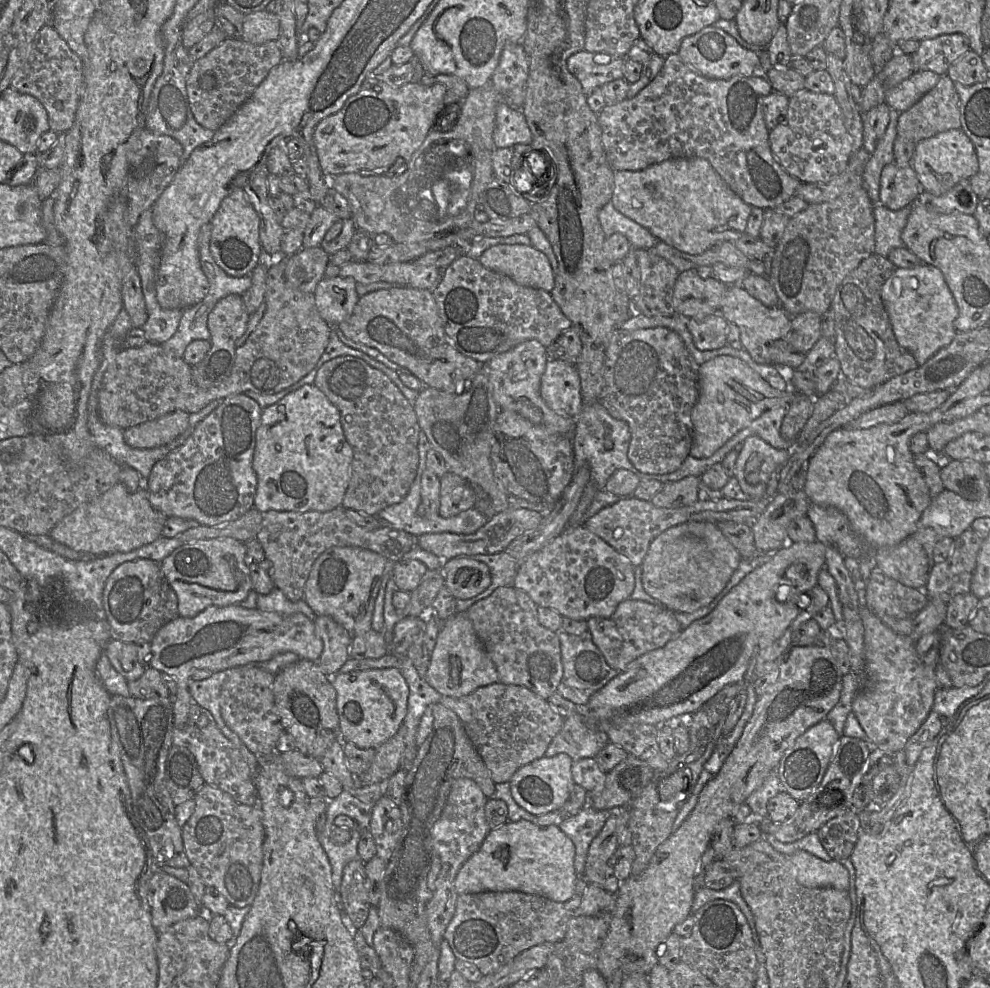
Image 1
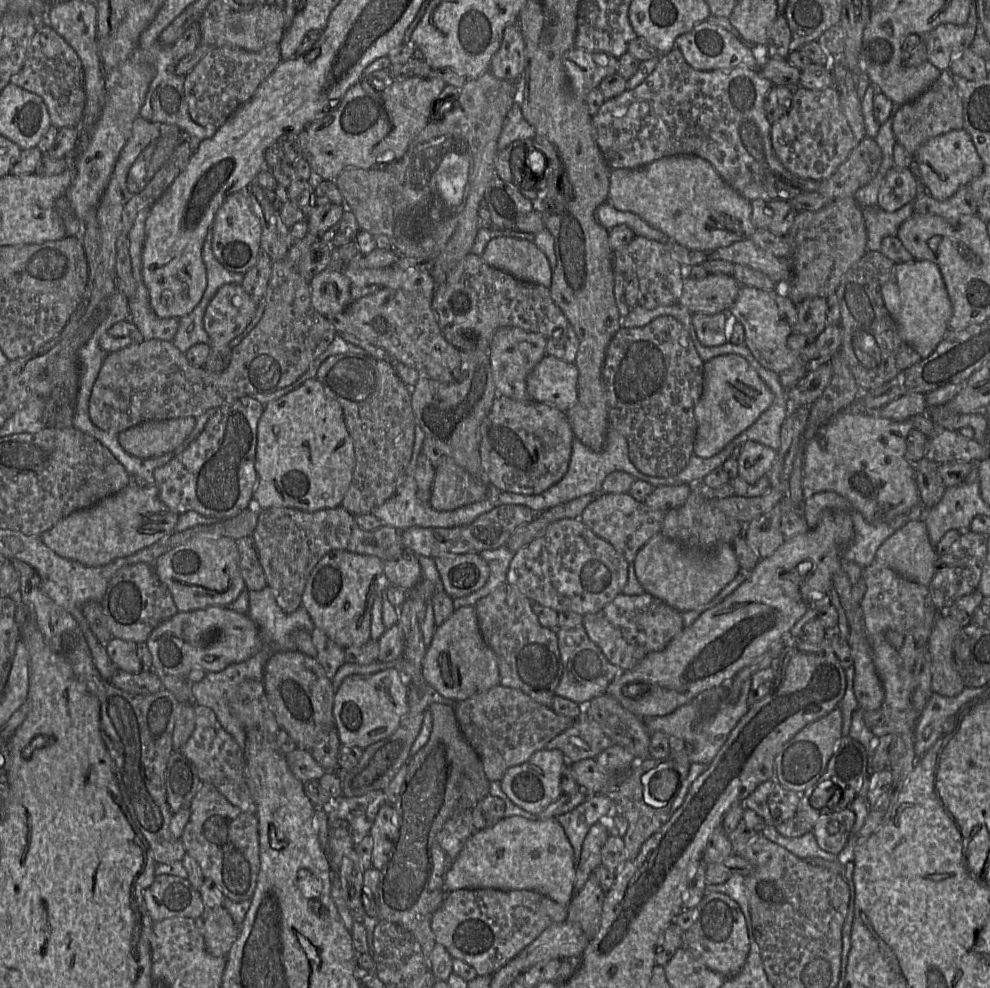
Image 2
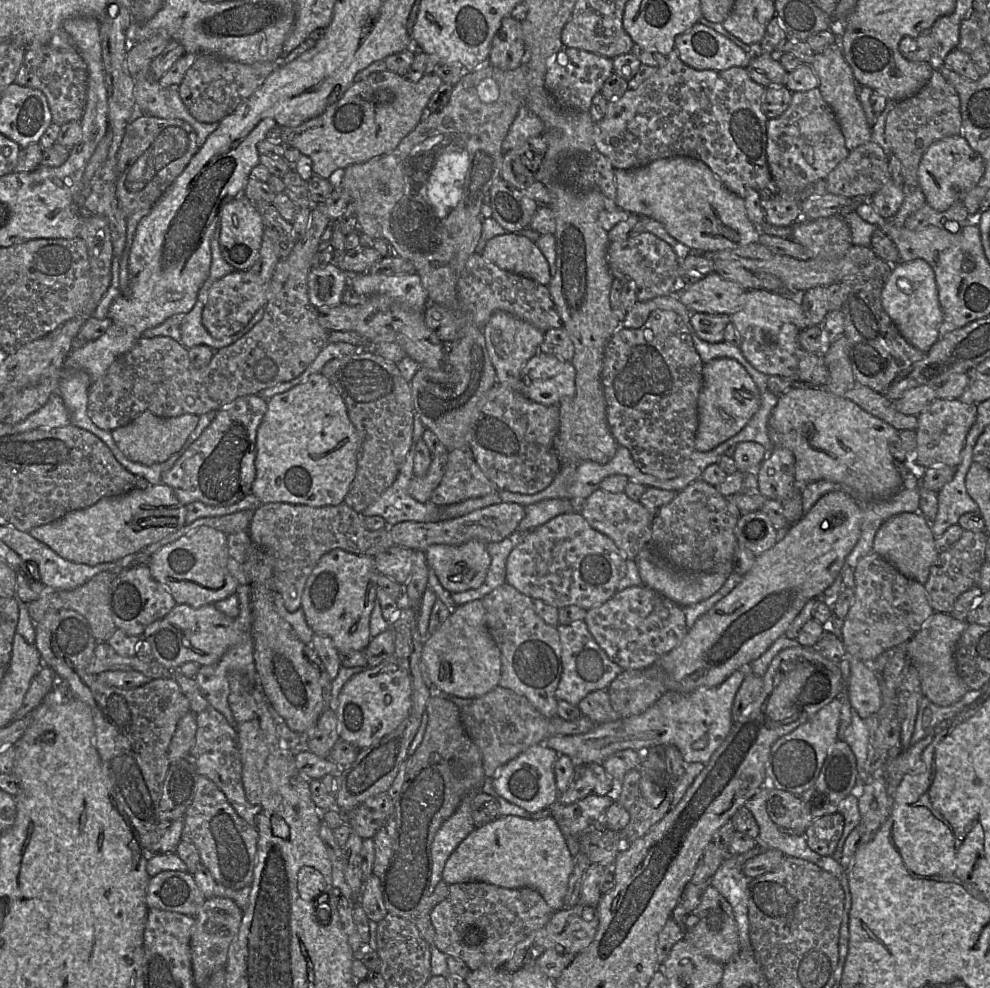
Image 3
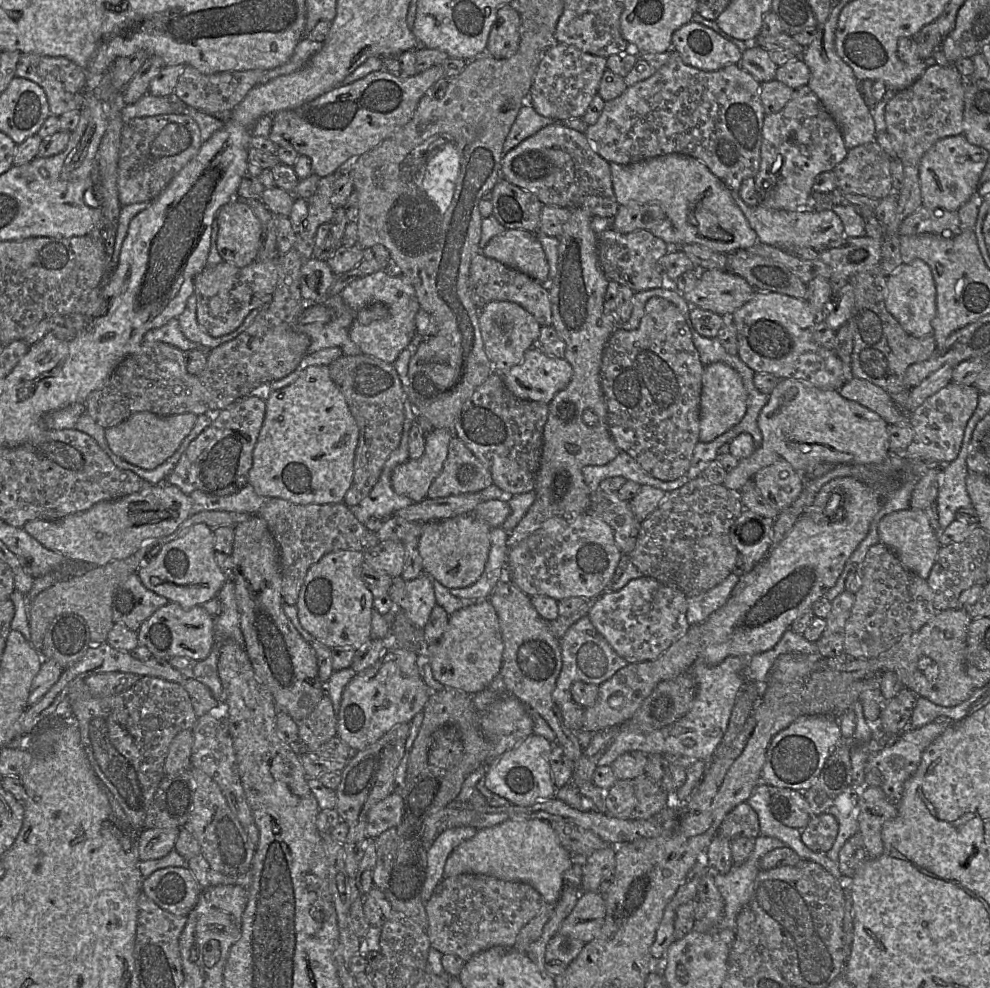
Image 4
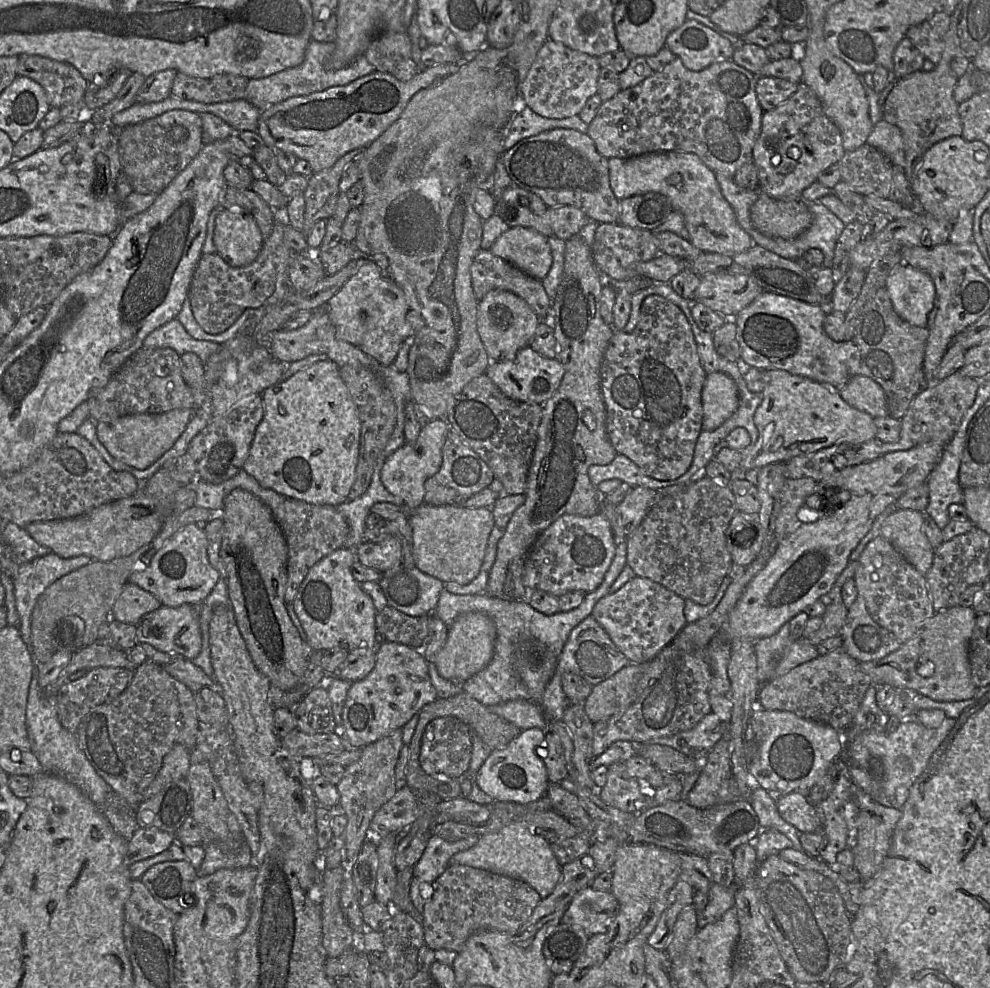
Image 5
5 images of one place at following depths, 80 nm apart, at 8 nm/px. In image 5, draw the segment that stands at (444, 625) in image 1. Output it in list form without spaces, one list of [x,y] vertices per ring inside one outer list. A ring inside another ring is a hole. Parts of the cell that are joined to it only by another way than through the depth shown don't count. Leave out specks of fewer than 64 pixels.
[[[466,612],[459,615],[449,627],[446,643],[436,656],[434,664],[439,674],[462,685],[491,662],[496,638],[495,623],[487,615],[480,612]]]

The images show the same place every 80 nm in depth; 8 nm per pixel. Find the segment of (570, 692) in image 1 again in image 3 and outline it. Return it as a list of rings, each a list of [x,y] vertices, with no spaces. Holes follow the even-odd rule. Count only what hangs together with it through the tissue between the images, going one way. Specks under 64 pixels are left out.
[[[577,620],[557,628],[561,643],[562,675],[555,696],[557,700],[564,700],[577,706],[589,693],[596,690],[607,690],[624,669],[613,662],[598,645],[585,620]]]

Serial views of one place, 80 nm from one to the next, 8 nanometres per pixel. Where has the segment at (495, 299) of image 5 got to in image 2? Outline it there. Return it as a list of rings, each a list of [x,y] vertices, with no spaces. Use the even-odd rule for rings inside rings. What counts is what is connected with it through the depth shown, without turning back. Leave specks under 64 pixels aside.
[[[502,327],[494,333],[490,342],[489,358],[498,395],[518,401],[531,400],[527,393],[526,379],[546,355],[546,343],[547,338],[541,334],[518,327]]]

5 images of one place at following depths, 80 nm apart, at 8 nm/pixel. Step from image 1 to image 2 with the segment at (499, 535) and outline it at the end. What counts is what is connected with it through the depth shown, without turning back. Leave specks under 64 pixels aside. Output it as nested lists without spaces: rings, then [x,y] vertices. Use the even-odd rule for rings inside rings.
[[[504,504],[481,514],[467,525],[451,528],[413,526],[401,531],[401,538],[406,550],[431,558],[445,553],[480,553],[483,550],[494,550],[505,545],[518,527],[533,521],[536,515],[537,513],[528,506]]]

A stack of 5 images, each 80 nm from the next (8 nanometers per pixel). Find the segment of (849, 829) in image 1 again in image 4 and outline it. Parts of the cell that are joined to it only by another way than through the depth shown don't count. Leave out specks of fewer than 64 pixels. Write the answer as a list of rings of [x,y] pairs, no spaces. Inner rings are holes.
[[[829,813],[812,816],[807,826],[801,830],[801,840],[815,853],[829,851],[838,834],[838,821]]]

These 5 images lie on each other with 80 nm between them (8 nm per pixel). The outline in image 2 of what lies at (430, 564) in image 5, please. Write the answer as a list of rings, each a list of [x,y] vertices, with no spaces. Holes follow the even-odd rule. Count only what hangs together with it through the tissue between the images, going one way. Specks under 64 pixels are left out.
[[[445,553],[434,560],[444,590],[452,598],[476,592],[489,579],[489,565],[479,553]]]

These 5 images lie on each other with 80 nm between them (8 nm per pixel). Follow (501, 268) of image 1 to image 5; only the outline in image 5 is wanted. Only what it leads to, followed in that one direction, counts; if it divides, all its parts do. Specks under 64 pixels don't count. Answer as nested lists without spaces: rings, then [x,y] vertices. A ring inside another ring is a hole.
[[[512,227],[496,239],[489,251],[525,274],[542,280],[552,264],[547,238],[531,228]]]

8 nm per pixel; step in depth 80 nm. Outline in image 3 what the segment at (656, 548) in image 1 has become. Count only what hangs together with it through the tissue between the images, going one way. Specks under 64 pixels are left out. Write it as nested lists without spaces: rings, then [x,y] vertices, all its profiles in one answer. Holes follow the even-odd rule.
[[[649,546],[643,547],[635,559],[642,582],[647,587],[664,595],[682,607],[699,603],[717,592],[725,583],[730,573],[733,571],[733,562],[721,565],[715,572],[697,573],[688,572],[675,568],[664,558],[659,556]]]

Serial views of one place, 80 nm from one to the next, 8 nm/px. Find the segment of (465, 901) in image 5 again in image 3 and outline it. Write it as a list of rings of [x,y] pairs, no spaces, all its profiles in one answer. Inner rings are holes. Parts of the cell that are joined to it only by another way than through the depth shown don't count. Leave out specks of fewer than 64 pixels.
[[[478,881],[452,884],[448,896],[430,914],[435,930],[433,945],[464,961],[471,971],[481,966],[502,968],[516,945],[546,926],[554,913],[533,888],[507,889]]]

